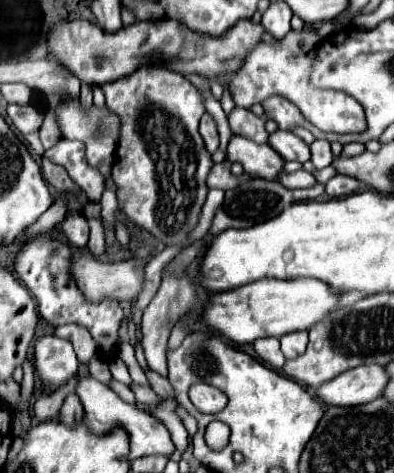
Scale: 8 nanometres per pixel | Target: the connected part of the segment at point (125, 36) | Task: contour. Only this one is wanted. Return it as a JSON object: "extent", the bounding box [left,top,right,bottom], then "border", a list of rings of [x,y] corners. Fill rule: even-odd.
{"extent":[49,19,263,85],"border":[[[175,19],[159,21],[135,21],[127,27],[121,27],[115,33],[103,31],[99,25],[89,21],[65,21],[57,23],[49,31],[49,55],[57,57],[59,63],[69,67],[81,81],[103,85],[107,81],[117,81],[131,75],[137,67],[159,65],[181,75],[205,75],[217,77],[221,73],[231,75],[241,69],[245,55],[253,51],[253,45],[261,41],[263,25],[251,19],[241,19],[237,27],[231,27],[221,37],[211,37],[199,31],[191,31]]]}

